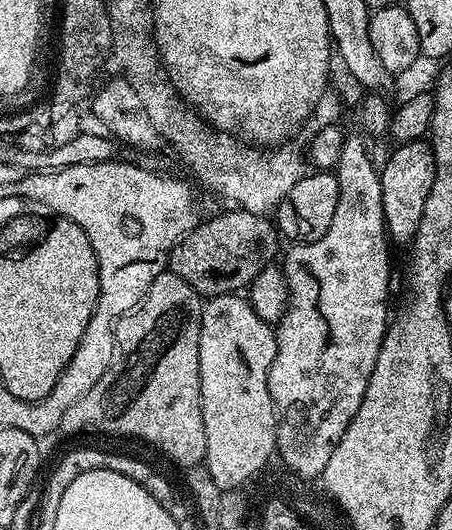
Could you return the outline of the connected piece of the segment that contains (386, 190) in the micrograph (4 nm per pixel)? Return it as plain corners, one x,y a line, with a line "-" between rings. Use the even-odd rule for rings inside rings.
429,140
404,141
397,146
398,150
381,166
382,175
382,207
386,220
386,232
395,246
409,246
416,235
416,227
420,227
420,215
424,215
424,203
428,203
428,191
432,191
432,179
436,175
434,152

